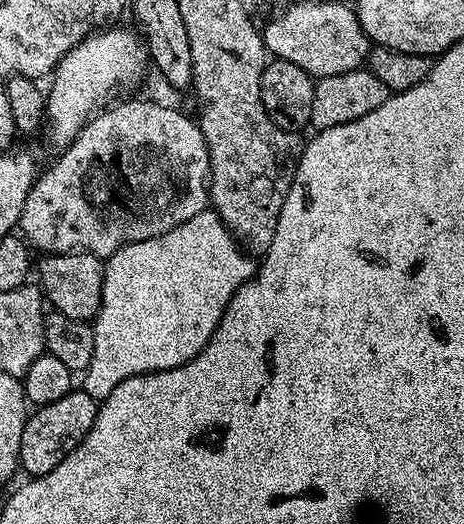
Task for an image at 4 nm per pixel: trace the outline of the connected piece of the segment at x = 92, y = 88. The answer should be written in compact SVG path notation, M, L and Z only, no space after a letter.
M112 26L98 29L87 35L78 46L71 47L51 75L53 83L47 86L45 108L49 138L57 148L64 148L75 141L89 119L110 101L108 98L116 92L117 85L135 85L144 76L145 65L150 65L144 41L136 33L133 35L121 26Z

